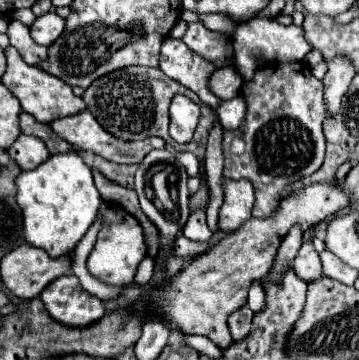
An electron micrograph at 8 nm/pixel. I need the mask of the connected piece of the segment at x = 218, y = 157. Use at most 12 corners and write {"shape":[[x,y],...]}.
{"shape":[[223,127],[209,131],[205,171],[209,183],[207,225],[217,233],[223,203]]}

